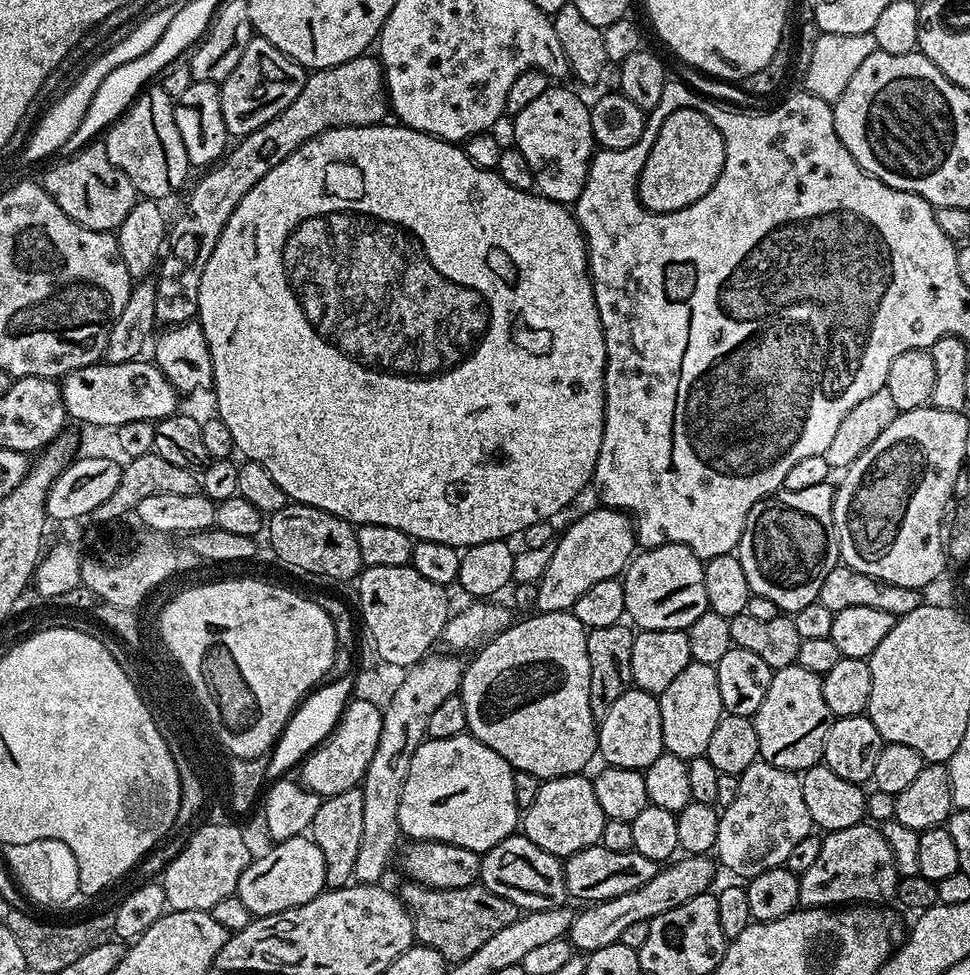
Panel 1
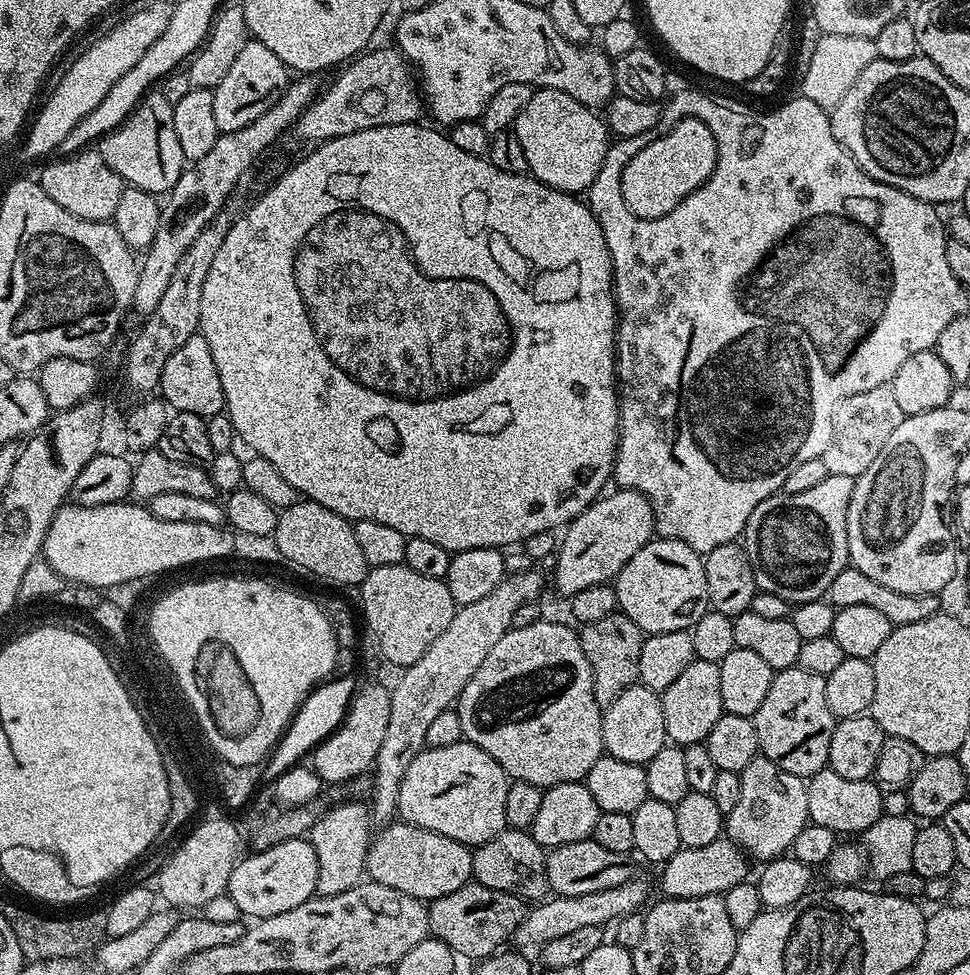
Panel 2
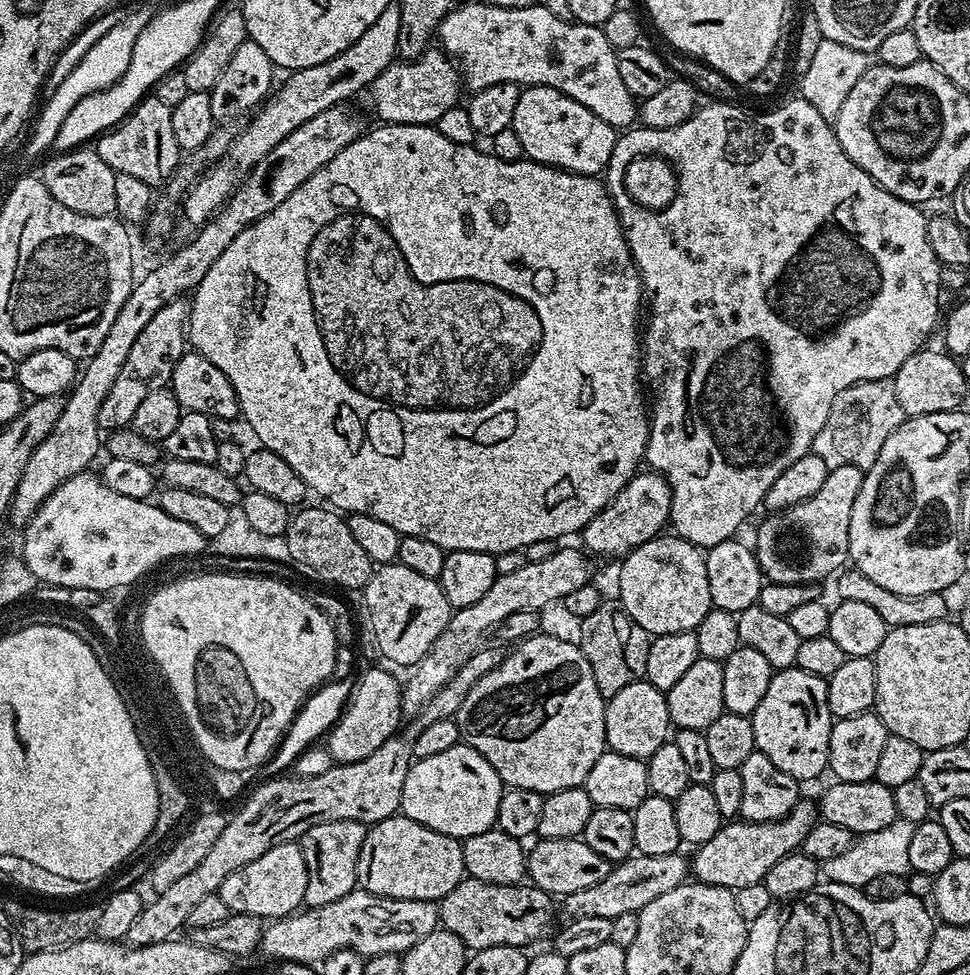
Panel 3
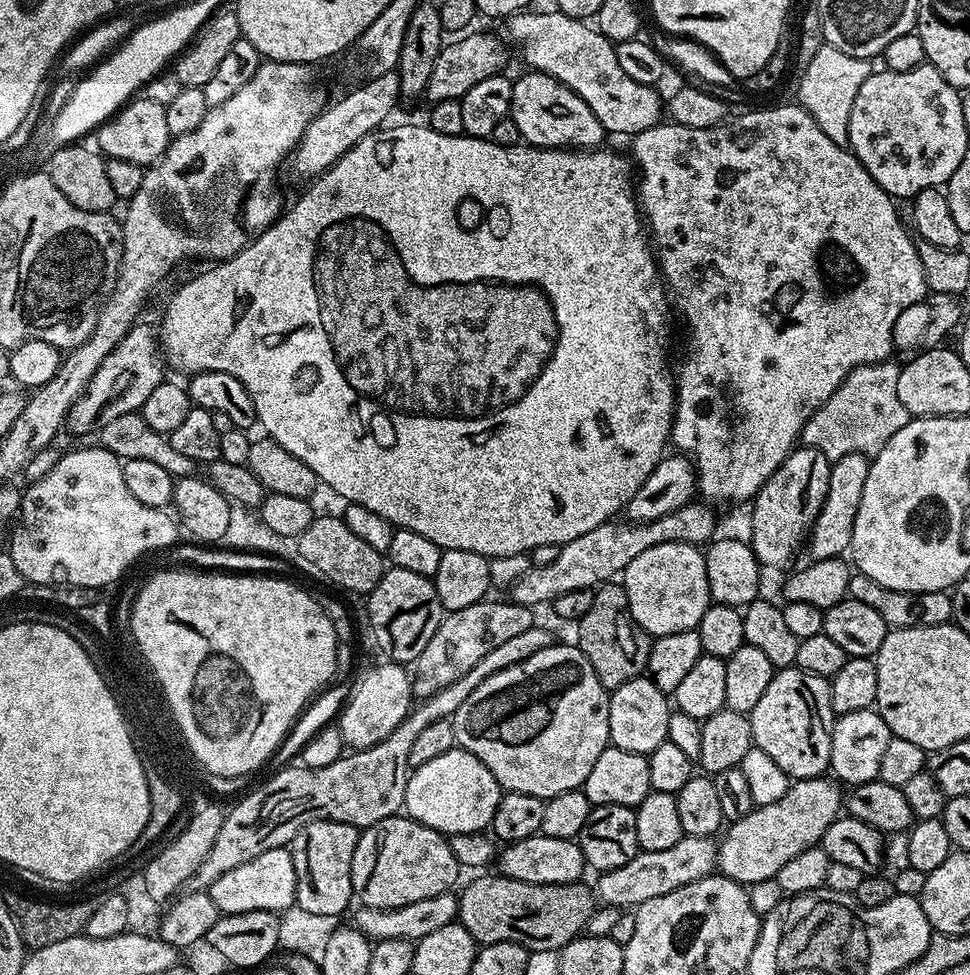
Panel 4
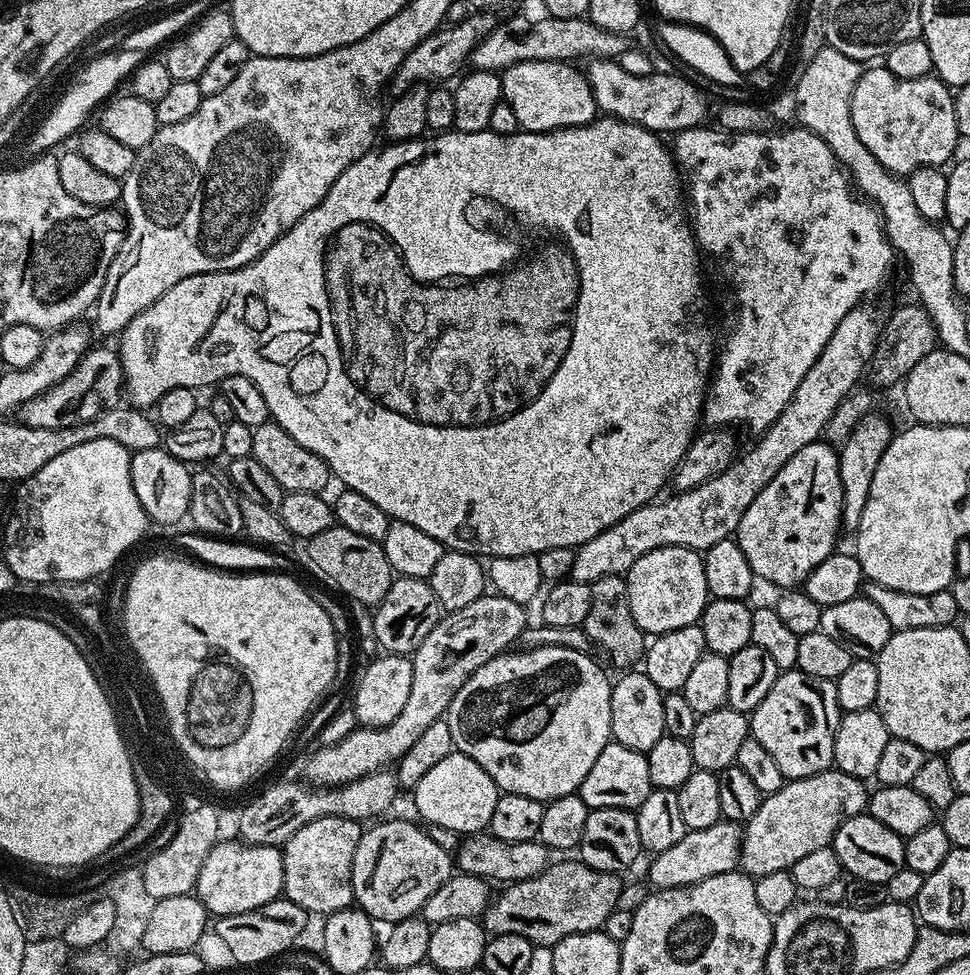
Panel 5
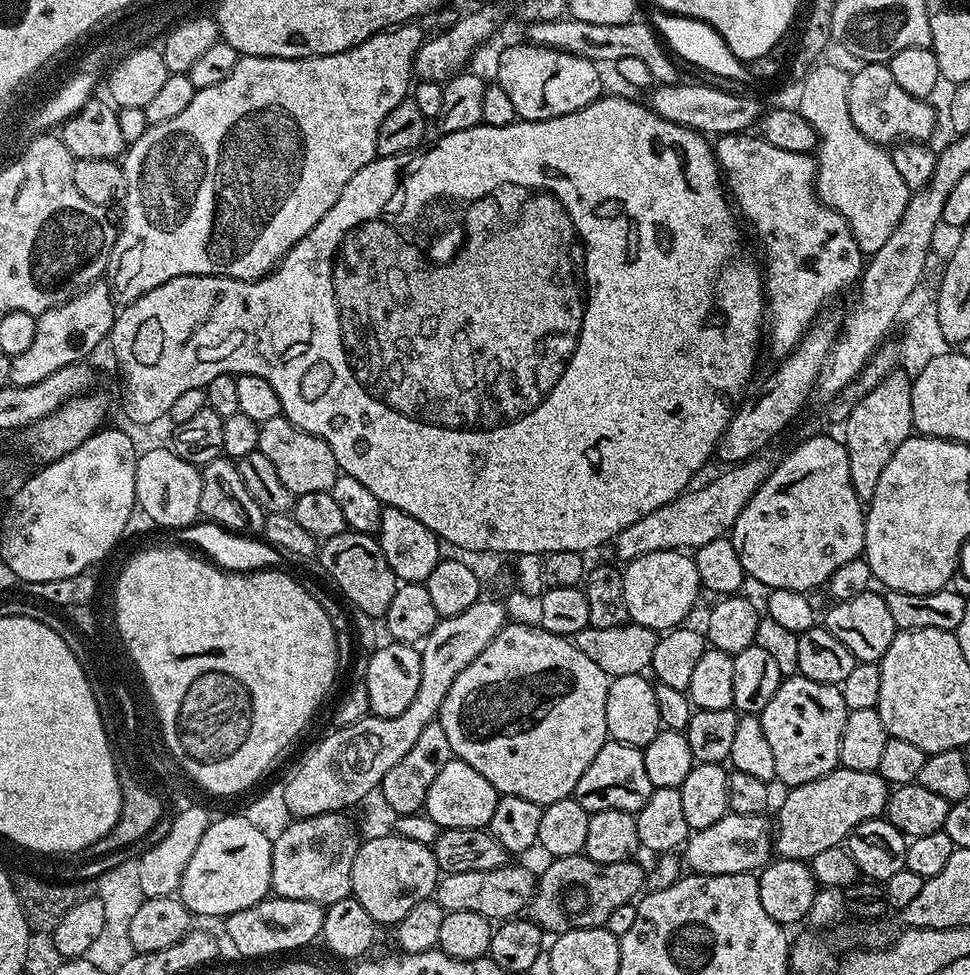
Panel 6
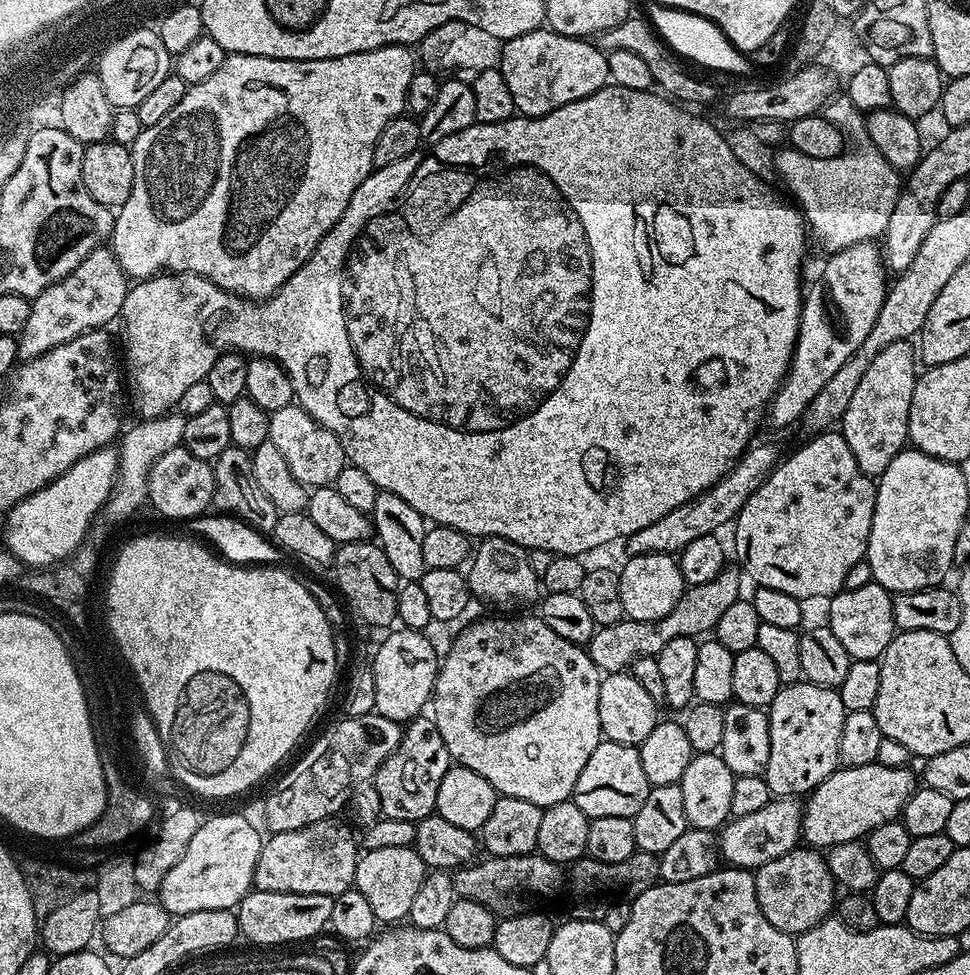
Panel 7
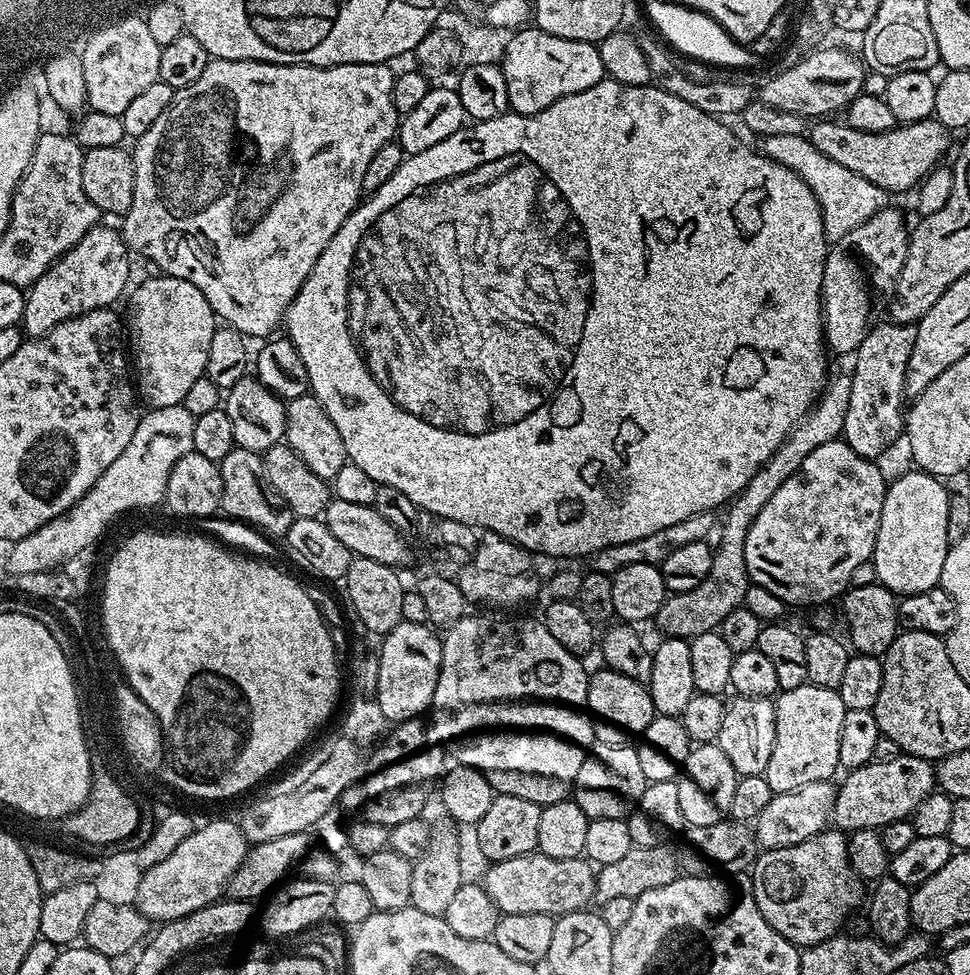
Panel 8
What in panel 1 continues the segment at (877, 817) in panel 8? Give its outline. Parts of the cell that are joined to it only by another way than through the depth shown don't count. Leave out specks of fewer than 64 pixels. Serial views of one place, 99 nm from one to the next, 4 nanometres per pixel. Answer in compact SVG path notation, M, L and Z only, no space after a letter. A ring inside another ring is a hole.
M681 855L657 870L654 878L646 882L646 886L638 886L638 890L630 894L618 894L618 898L589 903L585 907L588 908L585 912L575 913L568 928L567 939L572 941L573 949L584 954L602 950L602 946L617 943L622 930L628 929L634 922L658 918L658 914L666 914L666 910L674 910L674 906L682 906L682 902L690 902L690 898L698 898L698 894L709 891L713 887L712 875L718 872L718 868L711 859L710 861L708 859L707 855Z

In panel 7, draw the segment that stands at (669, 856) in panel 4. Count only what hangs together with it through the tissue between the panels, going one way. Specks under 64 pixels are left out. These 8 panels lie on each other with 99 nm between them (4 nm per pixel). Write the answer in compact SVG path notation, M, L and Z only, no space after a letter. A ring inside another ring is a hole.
M773 798L754 814L732 816L718 832L719 855L725 865L755 870L782 854L792 852L801 843L800 817L802 804L796 798Z

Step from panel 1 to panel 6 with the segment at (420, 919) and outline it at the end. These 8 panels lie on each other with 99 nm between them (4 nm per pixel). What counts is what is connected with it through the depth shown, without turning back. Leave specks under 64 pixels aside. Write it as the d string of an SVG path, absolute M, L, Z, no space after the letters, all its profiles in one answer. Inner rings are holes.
M581 854L558 856L547 862L544 873L539 873L536 881L530 916L548 934L569 932L572 928L603 928L613 910L633 903L645 891L646 872L636 865L635 859L603 864Z

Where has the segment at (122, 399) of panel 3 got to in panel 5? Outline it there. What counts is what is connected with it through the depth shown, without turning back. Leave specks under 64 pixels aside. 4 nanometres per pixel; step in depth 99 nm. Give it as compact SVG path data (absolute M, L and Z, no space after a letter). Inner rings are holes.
M94 346L80 360L78 366L69 376L62 378L58 386L46 390L38 398L30 398L18 409L19 423L31 428L69 428L75 424L85 424L108 408L115 408L121 403L124 387L124 371L120 365L120 357L108 348Z

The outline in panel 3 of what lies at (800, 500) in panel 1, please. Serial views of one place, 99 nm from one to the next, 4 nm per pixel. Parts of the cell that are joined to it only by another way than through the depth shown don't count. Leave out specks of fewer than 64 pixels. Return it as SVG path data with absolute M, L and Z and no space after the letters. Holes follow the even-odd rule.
M839 466L829 471L818 494L779 514L768 514L761 522L754 551L761 572L771 583L816 584L828 575L839 573L849 563L850 514L854 510L854 498L862 490L864 473L858 466Z

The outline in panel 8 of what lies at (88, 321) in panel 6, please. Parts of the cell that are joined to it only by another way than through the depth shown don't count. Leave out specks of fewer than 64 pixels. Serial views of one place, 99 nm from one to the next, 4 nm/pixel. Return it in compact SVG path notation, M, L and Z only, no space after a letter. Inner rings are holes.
M101 222L92 228L66 254L59 256L53 264L27 289L24 297L24 319L22 328L29 337L44 336L54 326L66 322L75 316L86 314L90 310L99 308L112 308L115 300L124 292L124 287L128 284L128 275L132 272L132 264L128 261L130 249L125 242L123 235L112 228L107 228L107 223Z

